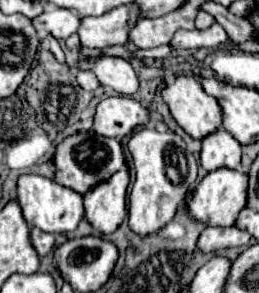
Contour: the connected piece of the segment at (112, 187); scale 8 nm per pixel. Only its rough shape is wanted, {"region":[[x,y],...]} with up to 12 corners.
{"region":[[129,170],[83,194],[85,218],[111,234],[127,216]]}

